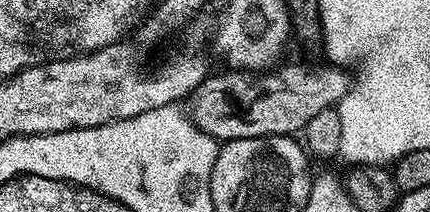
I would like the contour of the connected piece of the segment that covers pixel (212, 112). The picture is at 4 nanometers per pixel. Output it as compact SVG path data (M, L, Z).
M283 64L260 76L245 70L223 72L208 75L187 99L187 113L192 122L217 142L294 135L302 131L318 111L338 105L351 85L350 75L333 64L325 64L323 68Z

